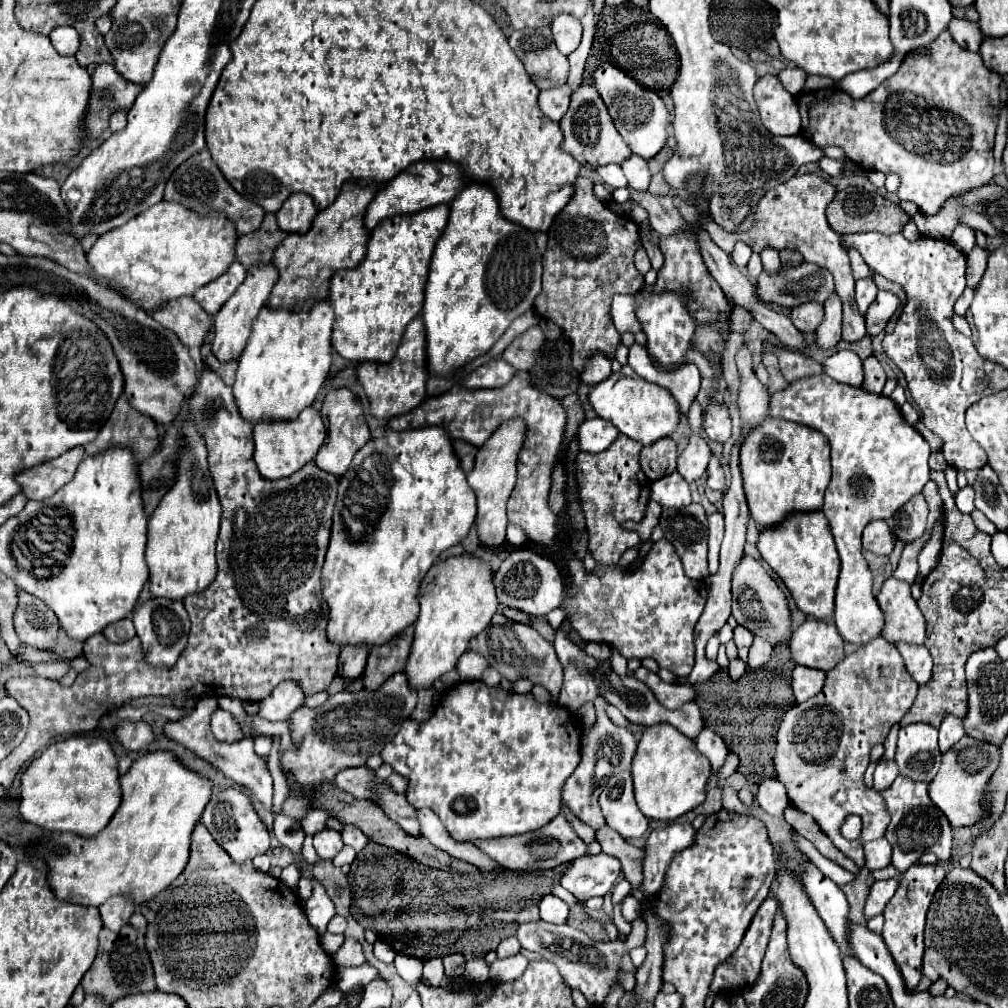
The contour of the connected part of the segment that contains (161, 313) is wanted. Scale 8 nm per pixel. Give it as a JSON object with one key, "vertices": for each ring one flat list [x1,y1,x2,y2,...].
{"vertices":[[174,299,158,311,150,313,162,327,174,331,186,347,200,347,212,327,212,317,198,305,196,299]]}

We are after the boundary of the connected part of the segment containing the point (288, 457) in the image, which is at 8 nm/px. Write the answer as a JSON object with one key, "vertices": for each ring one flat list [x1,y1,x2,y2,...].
{"vertices":[[312,405,306,407,294,421,262,421,254,425,254,461,258,465,258,471,266,479,282,479,290,477,298,469,302,469,318,449,322,447,326,439,326,427,322,421,320,411,316,411]]}

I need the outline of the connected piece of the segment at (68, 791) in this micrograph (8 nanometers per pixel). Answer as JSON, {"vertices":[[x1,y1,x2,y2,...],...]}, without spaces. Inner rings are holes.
{"vertices":[[68,737,52,743,22,773,20,813,28,823,48,831,70,831,84,837,100,833,122,799,118,759,104,737]]}

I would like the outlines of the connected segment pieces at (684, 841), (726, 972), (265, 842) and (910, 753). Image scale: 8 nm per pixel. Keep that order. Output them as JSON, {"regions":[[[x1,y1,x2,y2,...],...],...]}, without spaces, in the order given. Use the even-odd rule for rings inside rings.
{"regions":[[[672,823,670,827,652,831,652,835,644,847,644,851,646,851,644,883,634,893,636,899,640,899,640,895,644,895,644,893,656,895,664,887,666,867,670,867,676,853,680,853,692,845,694,835,696,835,696,831,688,823,686,825]],[[768,897,760,909,756,911,750,927,746,929,746,935,742,939,742,943,738,945,738,949,734,951,734,955,730,955,730,959,726,959,724,963,720,963,714,971,714,979,712,979,712,985,710,989,716,993,716,995,728,995,728,997,734,997,734,995,740,995,742,991,746,991,758,977,760,973,760,963,764,959,764,953,766,953,766,945,768,945,768,939,770,939,770,933,772,933,772,925,774,925,774,915,778,911,778,903,774,897]],[[224,789,216,799,212,799,202,815,202,823,206,829,212,833,216,843,236,861,248,861,254,859,256,855,262,855,270,847,270,833,264,825,264,821,258,817,258,813,252,807,252,801,246,793,240,789],[220,797,220,799,218,799]],[[912,723,900,729,896,763,900,775,912,781,930,783,938,773,942,753,938,751,938,731,932,725]]]}

